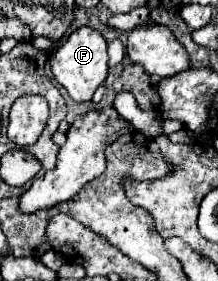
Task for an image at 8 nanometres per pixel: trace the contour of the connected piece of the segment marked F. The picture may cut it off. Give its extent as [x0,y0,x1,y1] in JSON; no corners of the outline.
[50,26,108,102]

